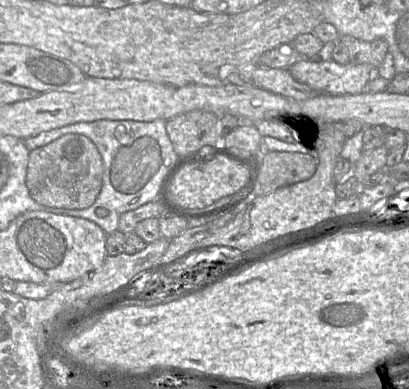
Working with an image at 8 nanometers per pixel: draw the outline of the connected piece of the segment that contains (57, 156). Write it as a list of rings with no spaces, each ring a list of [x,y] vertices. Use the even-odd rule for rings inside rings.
[[[68,133],[29,152],[26,186],[37,203],[55,208],[85,209],[100,193],[103,160],[96,145],[85,135]]]

